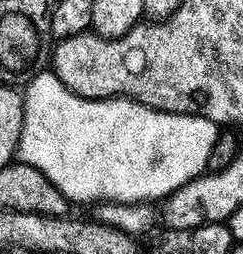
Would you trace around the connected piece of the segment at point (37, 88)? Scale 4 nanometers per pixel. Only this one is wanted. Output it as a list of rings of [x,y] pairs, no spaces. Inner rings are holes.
[[[54,71],[38,73],[26,86],[25,119],[23,134],[19,140],[18,160],[33,167],[49,179],[67,198],[68,202],[99,201],[98,203],[156,203],[170,198],[189,182],[208,172],[207,164],[215,153],[219,141],[220,126],[204,117],[183,117],[180,113],[161,113],[148,105],[130,99],[90,101],[79,97],[61,83]],[[95,133],[103,133],[103,141],[95,141]],[[95,145],[99,145],[99,165],[95,165]],[[95,169],[99,169],[99,185],[87,185],[95,181]]]

